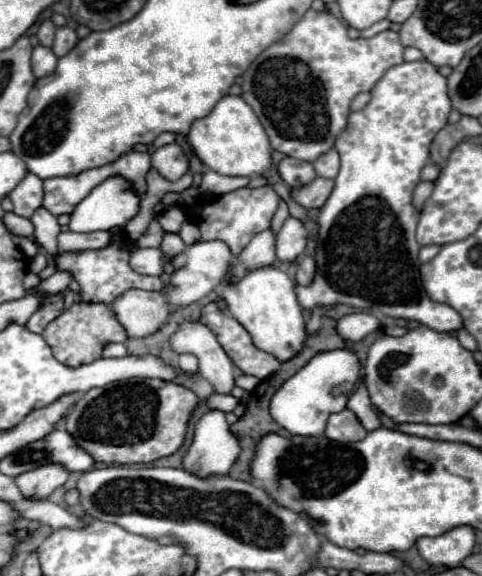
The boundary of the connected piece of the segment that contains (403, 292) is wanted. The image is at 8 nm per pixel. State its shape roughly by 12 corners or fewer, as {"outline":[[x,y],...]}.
{"outline":[[427,60],[335,140],[305,310],[463,326],[419,278],[413,190],[447,124]]}

